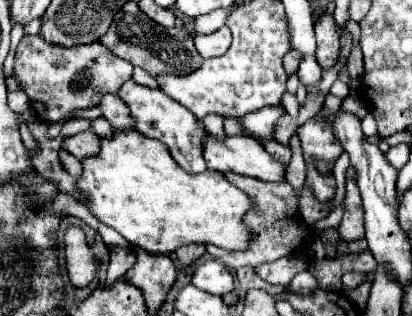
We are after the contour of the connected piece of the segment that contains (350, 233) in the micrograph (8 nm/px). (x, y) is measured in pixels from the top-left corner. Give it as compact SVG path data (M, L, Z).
M353 179L345 181L345 199L343 199L343 217L337 227L337 233L343 241L357 241L365 235L363 229L363 207L359 197L359 187Z

